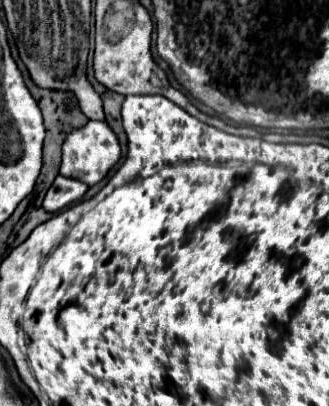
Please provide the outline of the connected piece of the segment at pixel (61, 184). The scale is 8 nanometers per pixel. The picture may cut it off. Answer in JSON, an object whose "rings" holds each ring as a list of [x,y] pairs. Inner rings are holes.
{"rings":[[[57,176],[53,186],[45,194],[43,208],[47,212],[59,212],[59,210],[67,208],[69,204],[77,202],[85,192],[87,192],[87,186],[83,182],[73,180],[73,178],[65,178],[65,176]]]}

